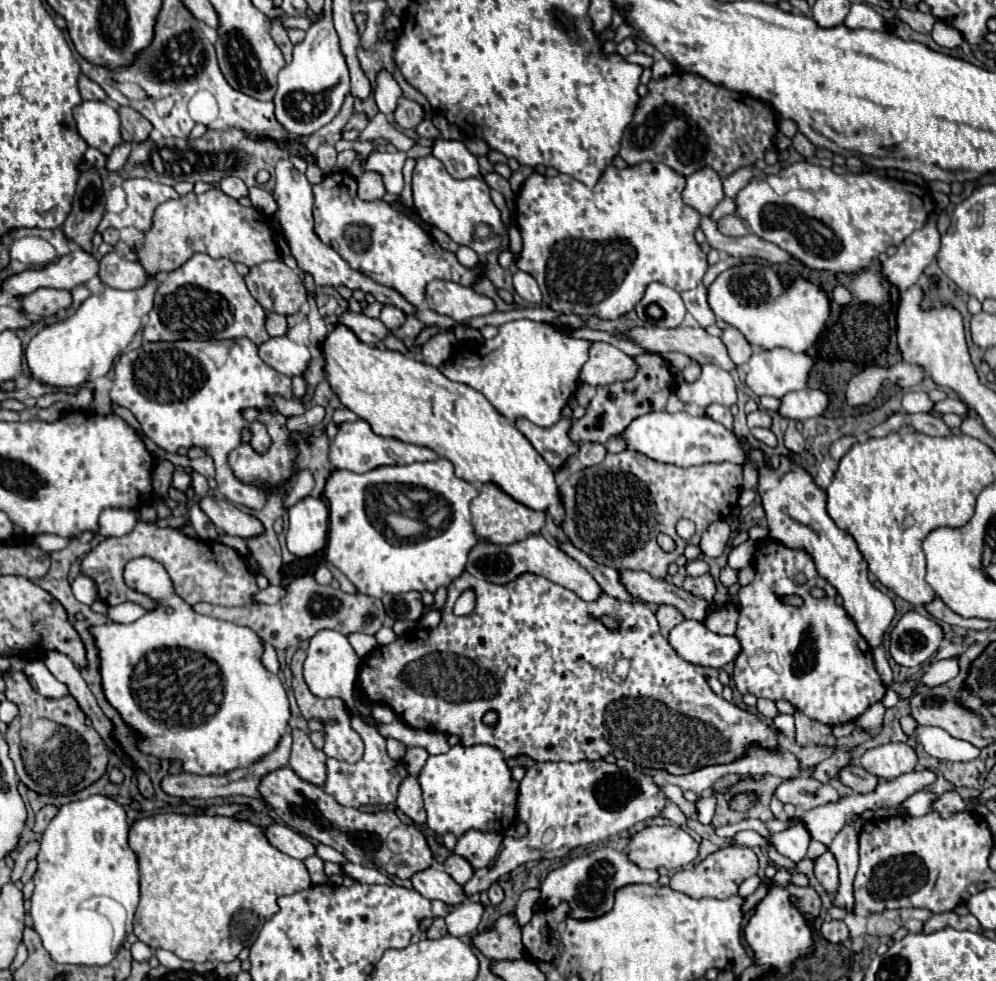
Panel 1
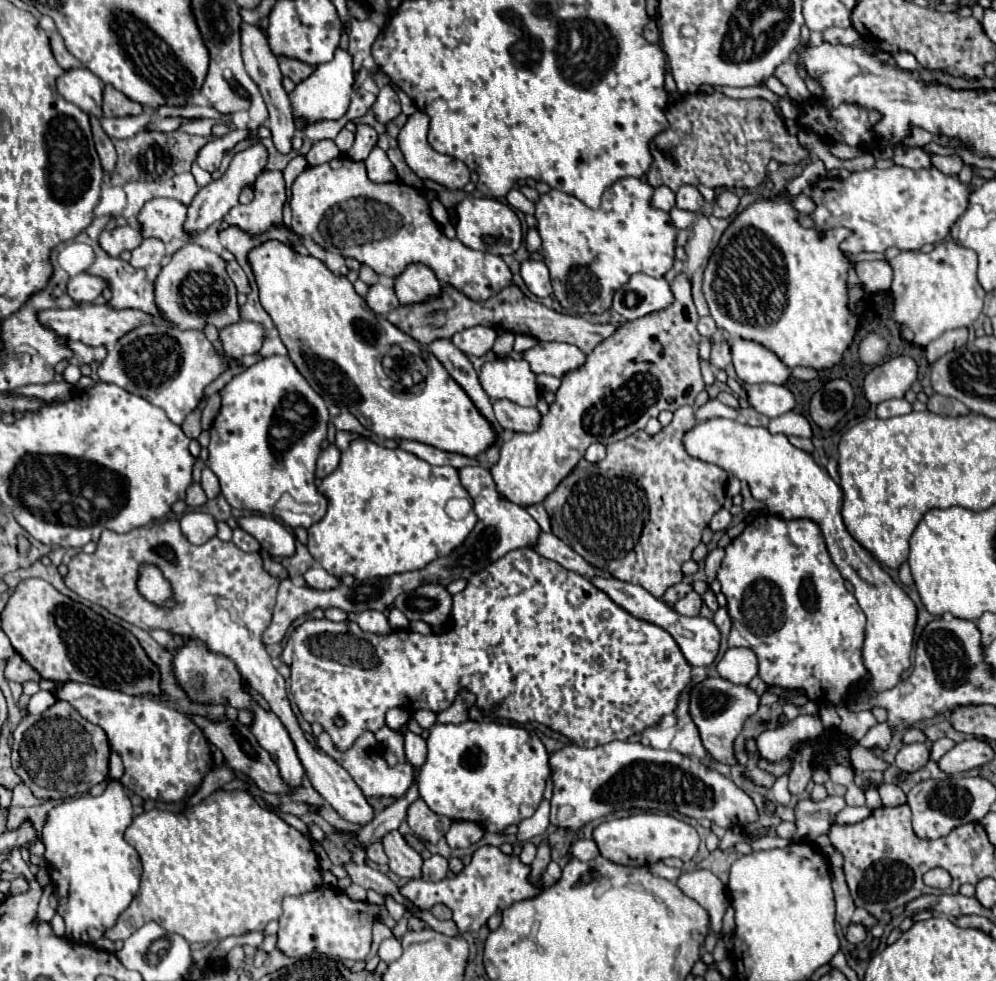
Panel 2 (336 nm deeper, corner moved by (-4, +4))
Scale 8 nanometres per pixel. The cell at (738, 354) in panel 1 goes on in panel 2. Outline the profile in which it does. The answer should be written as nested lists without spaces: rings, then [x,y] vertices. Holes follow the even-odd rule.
[[[727,341],[715,343],[711,349],[711,365],[717,369],[725,369],[731,363],[731,347]]]

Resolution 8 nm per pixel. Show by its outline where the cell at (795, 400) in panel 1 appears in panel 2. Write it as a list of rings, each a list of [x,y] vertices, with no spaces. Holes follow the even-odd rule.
[[[763,383],[763,385],[755,385],[755,387],[747,387],[747,385],[743,385],[743,387],[747,389],[747,395],[749,395],[749,403],[751,403],[751,407],[757,409],[759,413],[767,415],[769,419],[775,419],[775,417],[779,417],[779,415],[791,411],[791,409],[795,407],[795,403],[797,403],[797,401],[795,401],[795,395],[793,395],[787,387],[783,387],[783,385]]]

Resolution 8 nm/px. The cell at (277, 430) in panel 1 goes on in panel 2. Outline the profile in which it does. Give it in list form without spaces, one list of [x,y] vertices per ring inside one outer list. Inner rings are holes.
[[[279,355],[267,357],[251,365],[245,373],[235,375],[231,383],[221,389],[221,397],[221,411],[211,427],[207,467],[219,477],[223,497],[235,509],[249,509],[265,515],[275,513],[289,527],[309,529],[327,510],[327,499],[315,485],[315,461],[321,451],[321,441],[327,437],[329,423],[325,401],[311,389],[293,361]]]

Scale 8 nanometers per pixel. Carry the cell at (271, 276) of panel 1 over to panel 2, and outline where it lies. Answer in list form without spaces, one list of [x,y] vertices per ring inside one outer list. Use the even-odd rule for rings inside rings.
[[[237,261],[227,263],[227,273],[229,273],[229,277],[233,279],[233,283],[235,283],[235,287],[237,287],[239,293],[245,293],[245,295],[247,295],[247,293],[251,291],[251,289],[249,289],[249,279],[247,279],[245,271],[239,267]]]

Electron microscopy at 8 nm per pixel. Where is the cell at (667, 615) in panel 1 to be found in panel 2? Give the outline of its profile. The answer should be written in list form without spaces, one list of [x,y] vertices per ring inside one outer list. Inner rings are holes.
[[[691,591],[691,593],[687,593],[683,599],[679,599],[679,601],[673,605],[673,609],[675,609],[679,615],[689,615],[689,617],[693,617],[693,615],[699,615],[701,605],[703,605],[703,599],[701,599],[695,591]]]

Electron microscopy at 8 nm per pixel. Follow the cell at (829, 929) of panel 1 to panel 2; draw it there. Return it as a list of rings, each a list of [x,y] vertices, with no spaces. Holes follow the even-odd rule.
[[[849,925],[847,927],[847,933],[845,933],[845,937],[847,937],[847,941],[849,943],[853,943],[853,945],[857,945],[857,943],[861,943],[863,939],[865,939],[865,927],[863,925]]]

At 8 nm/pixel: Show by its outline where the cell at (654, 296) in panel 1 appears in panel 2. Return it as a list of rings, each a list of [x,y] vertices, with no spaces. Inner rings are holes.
[[[635,273],[613,297],[613,309],[627,321],[641,319],[649,313],[663,311],[673,303],[671,285],[645,273]]]

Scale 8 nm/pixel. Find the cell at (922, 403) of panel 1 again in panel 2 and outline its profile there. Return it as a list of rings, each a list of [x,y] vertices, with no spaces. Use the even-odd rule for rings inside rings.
[[[893,357],[877,365],[865,377],[863,389],[871,403],[883,403],[895,397],[905,397],[917,379],[917,365],[911,357]]]

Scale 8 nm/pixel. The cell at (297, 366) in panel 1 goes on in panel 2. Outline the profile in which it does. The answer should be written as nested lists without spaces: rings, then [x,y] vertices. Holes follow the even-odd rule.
[[[239,321],[231,327],[225,327],[221,333],[223,351],[229,357],[243,357],[249,353],[259,353],[263,347],[263,341],[267,337],[267,331],[261,323],[255,321]]]

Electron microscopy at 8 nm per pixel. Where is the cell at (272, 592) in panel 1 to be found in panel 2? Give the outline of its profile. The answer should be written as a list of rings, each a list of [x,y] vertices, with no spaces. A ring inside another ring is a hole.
[[[319,565],[309,567],[303,577],[305,577],[305,583],[307,583],[311,589],[333,589],[333,587],[339,585],[337,577],[329,575],[329,573],[323,571],[323,567],[319,567]]]

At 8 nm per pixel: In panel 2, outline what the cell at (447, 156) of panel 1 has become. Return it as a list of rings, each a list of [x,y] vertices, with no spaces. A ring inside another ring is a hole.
[[[415,111],[413,115],[409,115],[409,121],[405,123],[405,127],[399,133],[399,149],[405,155],[407,165],[421,177],[421,179],[429,179],[435,181],[447,189],[463,189],[469,183],[469,169],[463,161],[451,157],[451,155],[443,155],[437,153],[431,143],[427,141],[427,133],[429,133],[429,115],[425,111]]]

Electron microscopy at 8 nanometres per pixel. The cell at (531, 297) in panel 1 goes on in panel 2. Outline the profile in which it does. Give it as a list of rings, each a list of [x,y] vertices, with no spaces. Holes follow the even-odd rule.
[[[527,259],[521,263],[521,277],[527,285],[527,289],[535,297],[549,297],[551,295],[551,281],[549,281],[549,271],[543,261]]]

